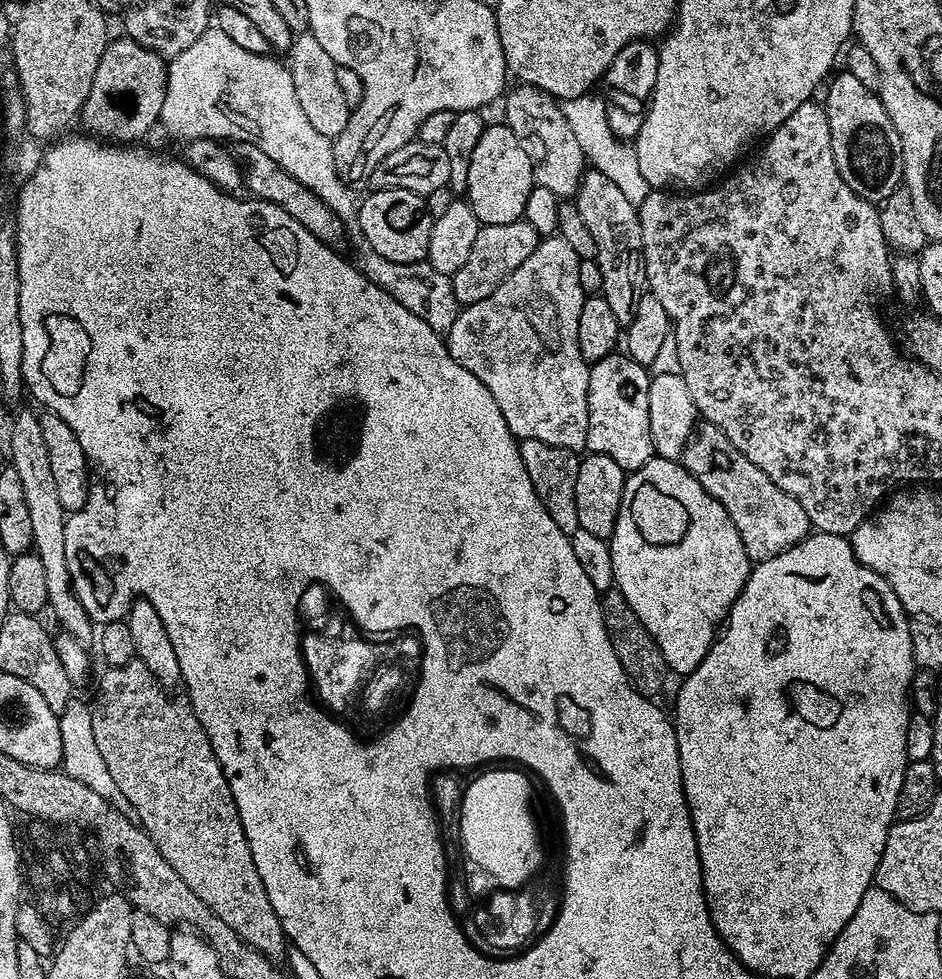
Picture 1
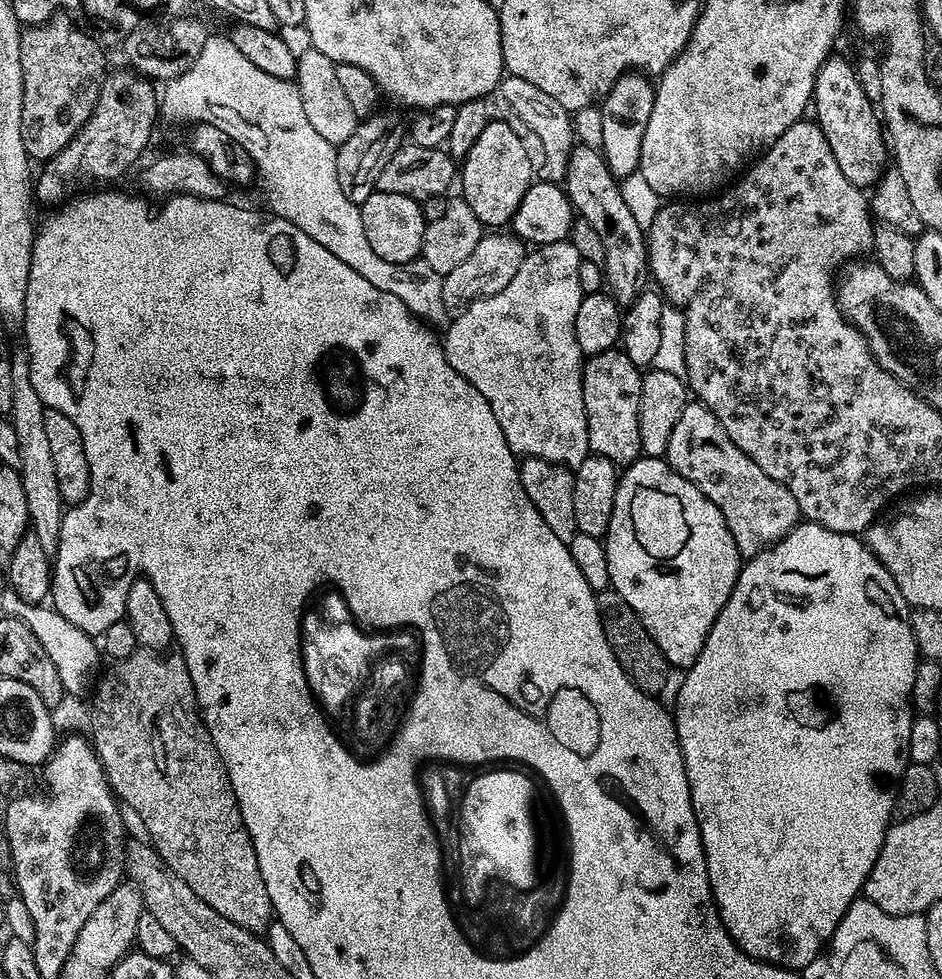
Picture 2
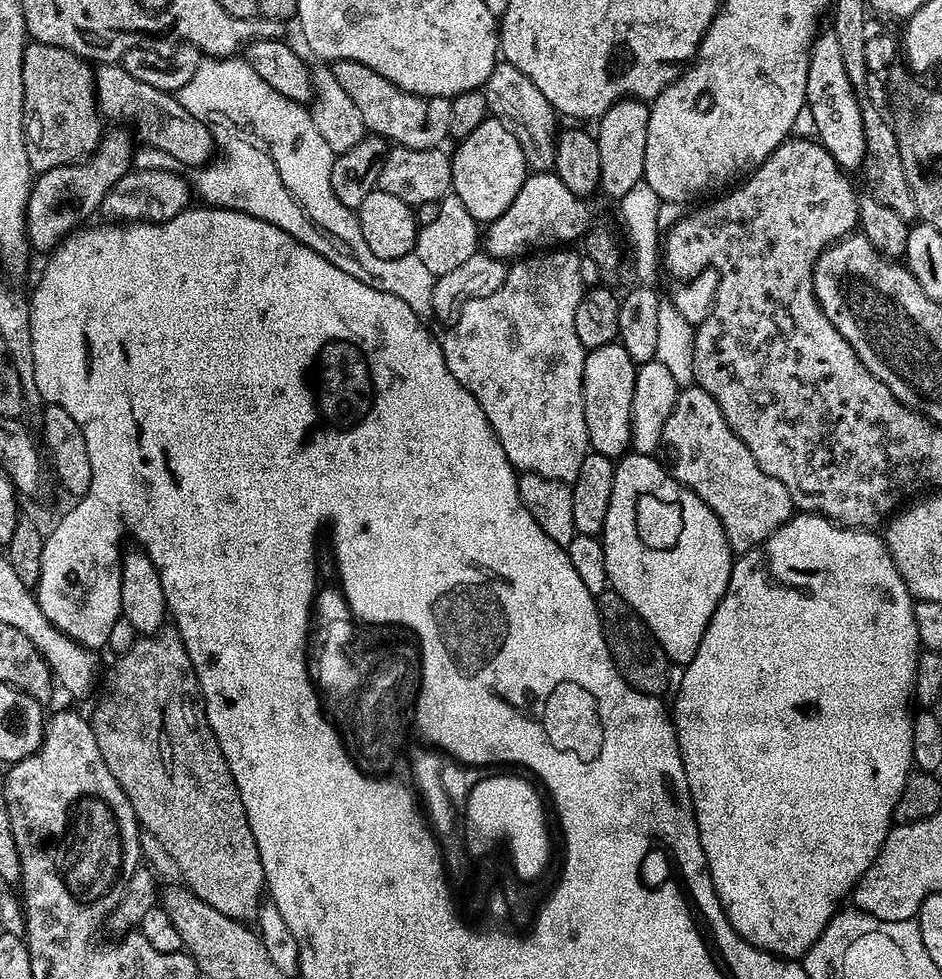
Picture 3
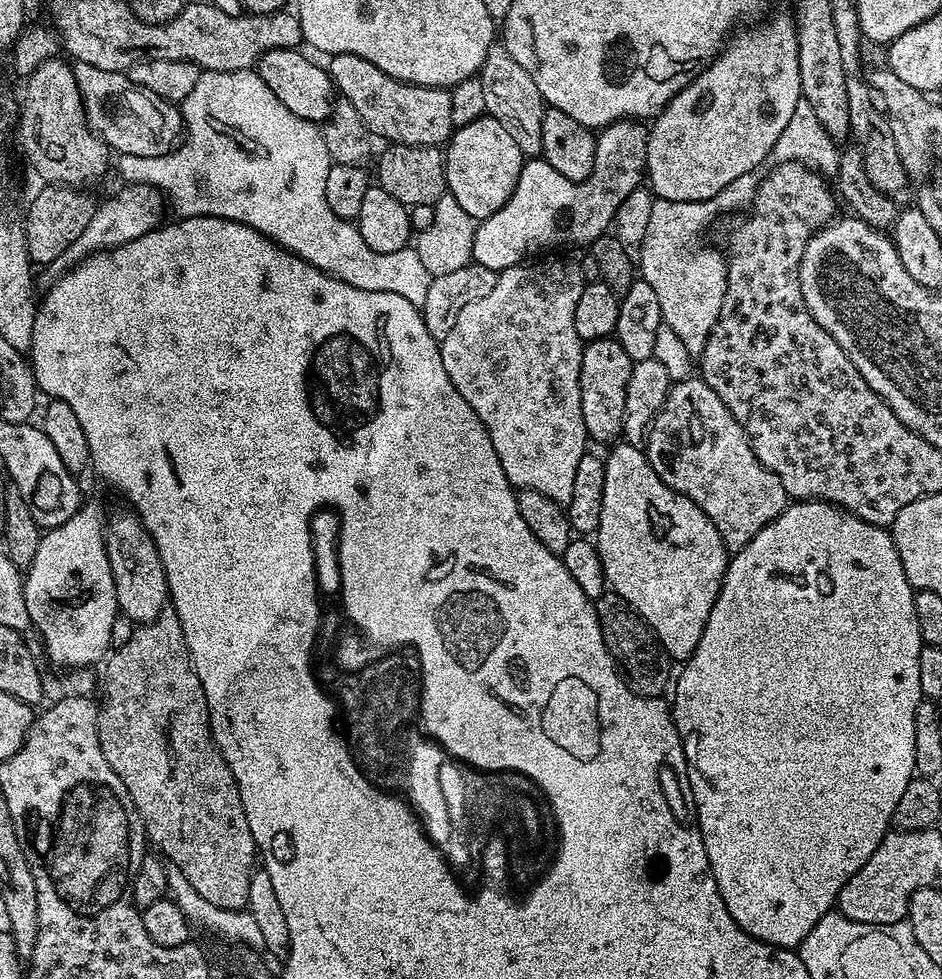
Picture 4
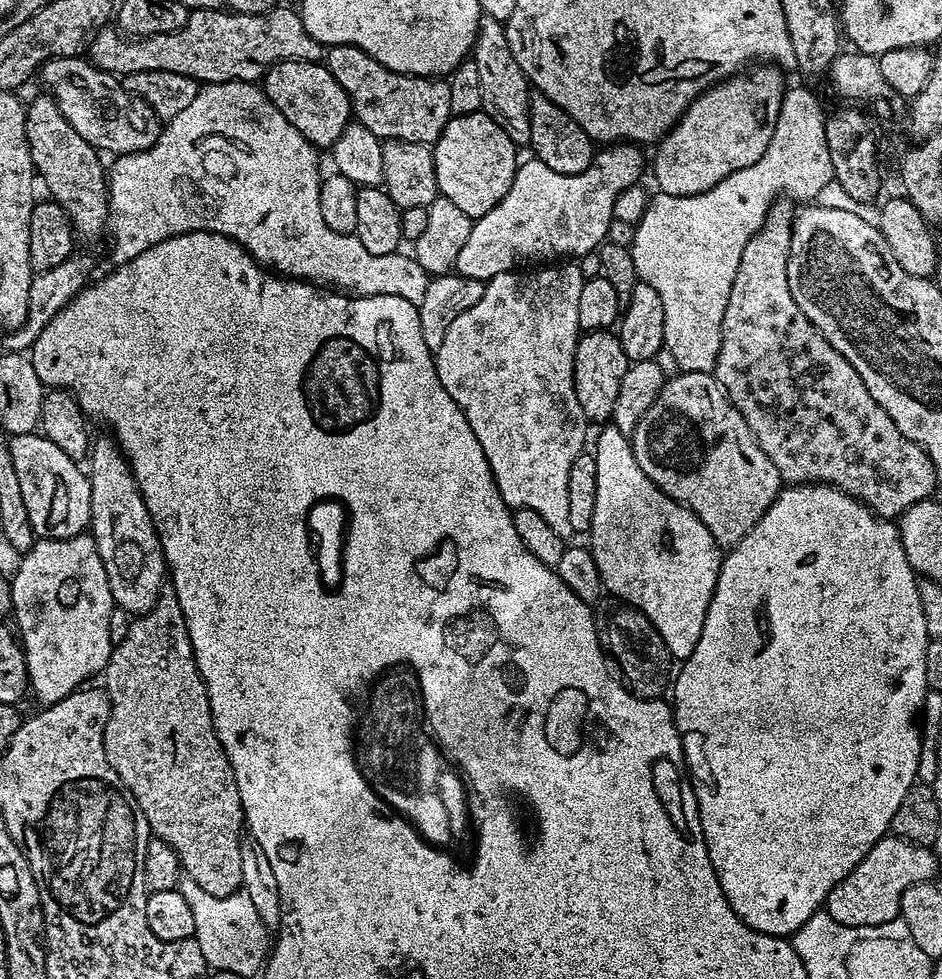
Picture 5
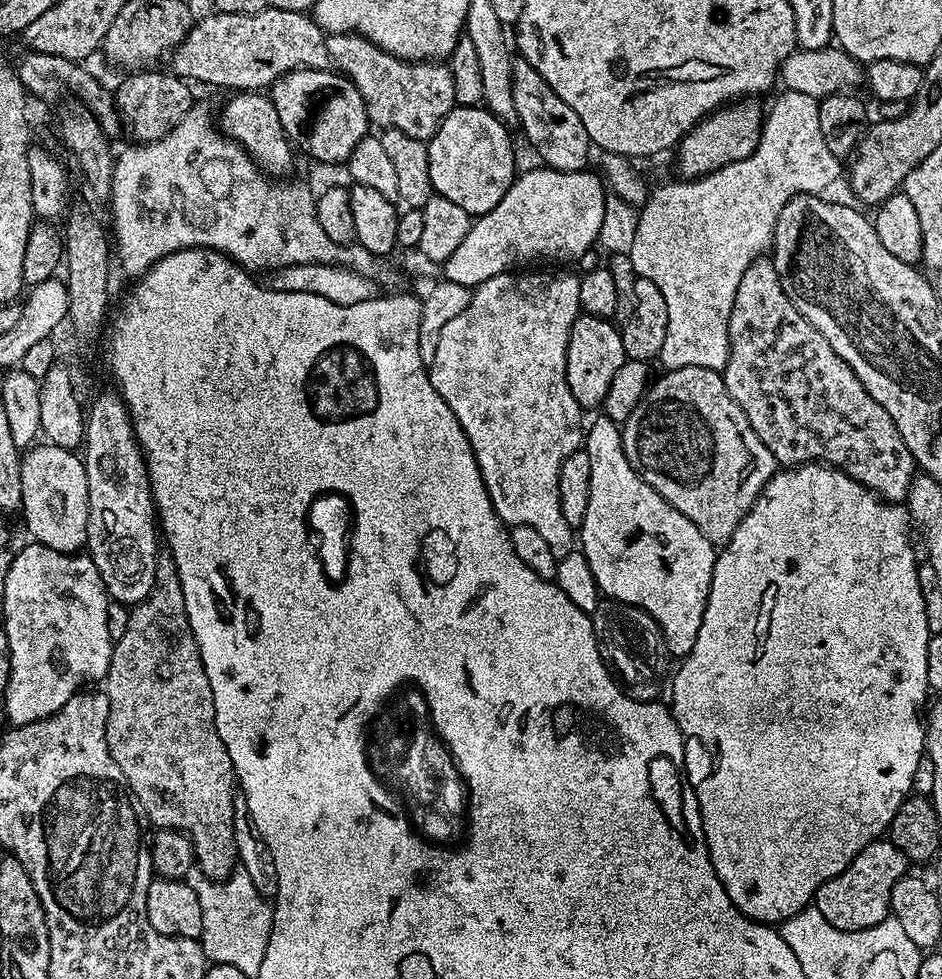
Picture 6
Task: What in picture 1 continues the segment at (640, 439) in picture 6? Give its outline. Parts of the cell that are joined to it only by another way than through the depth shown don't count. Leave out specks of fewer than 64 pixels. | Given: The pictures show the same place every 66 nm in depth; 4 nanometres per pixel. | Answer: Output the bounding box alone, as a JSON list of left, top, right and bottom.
[682,422,813,561]

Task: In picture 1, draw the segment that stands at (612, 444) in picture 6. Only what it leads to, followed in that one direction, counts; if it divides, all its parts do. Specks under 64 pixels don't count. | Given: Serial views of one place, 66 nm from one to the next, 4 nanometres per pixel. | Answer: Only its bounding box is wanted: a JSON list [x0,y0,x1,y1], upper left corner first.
[609,455,750,677]

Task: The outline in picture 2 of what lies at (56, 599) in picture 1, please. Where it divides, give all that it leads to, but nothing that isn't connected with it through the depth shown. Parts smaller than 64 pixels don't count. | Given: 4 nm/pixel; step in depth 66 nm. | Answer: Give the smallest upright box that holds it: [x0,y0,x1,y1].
[10,350,66,554]

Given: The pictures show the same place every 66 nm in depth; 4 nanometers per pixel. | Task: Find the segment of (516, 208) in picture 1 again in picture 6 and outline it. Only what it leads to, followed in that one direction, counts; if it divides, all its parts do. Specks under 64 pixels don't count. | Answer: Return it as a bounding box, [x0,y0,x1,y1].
[427,106,518,218]

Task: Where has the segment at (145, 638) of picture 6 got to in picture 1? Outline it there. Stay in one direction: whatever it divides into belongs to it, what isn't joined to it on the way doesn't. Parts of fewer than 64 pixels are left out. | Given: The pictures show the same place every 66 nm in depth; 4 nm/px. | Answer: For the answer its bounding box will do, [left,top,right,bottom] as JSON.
[91,659,286,962]

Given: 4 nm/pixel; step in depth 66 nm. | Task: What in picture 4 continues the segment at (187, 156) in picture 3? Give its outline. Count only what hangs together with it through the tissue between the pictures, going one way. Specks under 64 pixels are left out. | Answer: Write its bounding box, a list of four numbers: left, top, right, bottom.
[72,64,184,158]

